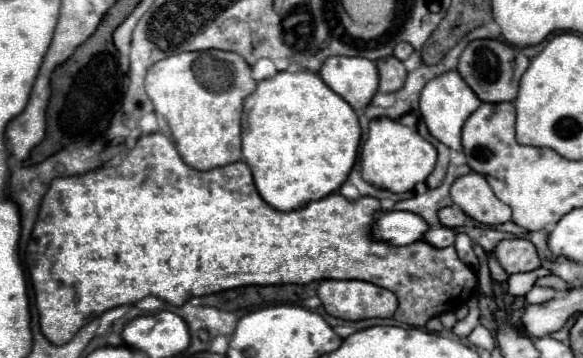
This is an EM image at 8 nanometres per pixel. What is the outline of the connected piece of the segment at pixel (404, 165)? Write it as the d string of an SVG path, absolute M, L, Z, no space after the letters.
M391 118L371 120L369 138L361 148L361 172L365 182L389 192L409 192L417 182L423 182L431 174L435 160L437 150L433 144L421 138L417 130L411 130Z

